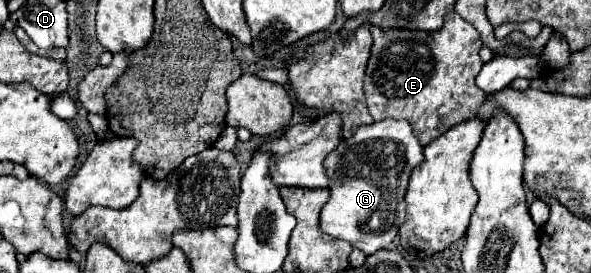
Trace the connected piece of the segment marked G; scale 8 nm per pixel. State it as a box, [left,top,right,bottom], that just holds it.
[319,118,423,256]

